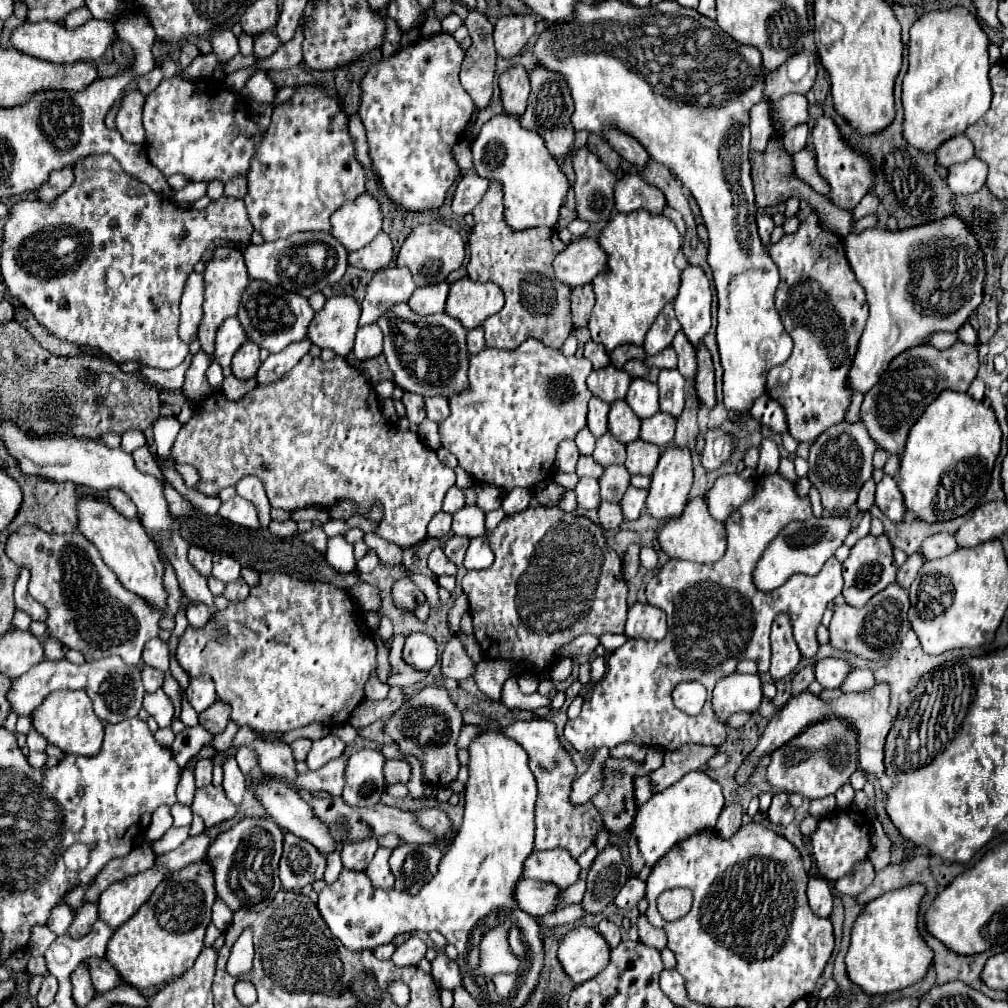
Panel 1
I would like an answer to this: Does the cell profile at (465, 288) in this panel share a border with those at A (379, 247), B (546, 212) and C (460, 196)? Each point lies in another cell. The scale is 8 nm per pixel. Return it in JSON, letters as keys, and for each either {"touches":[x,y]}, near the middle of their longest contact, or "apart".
{"A":"apart","B":"apart","C":"apart"}

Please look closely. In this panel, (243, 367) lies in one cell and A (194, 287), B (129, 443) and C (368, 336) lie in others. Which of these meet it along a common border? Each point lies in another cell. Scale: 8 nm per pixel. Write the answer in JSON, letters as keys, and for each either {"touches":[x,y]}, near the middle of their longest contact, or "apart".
{"A":"apart","B":"apart","C":"apart"}

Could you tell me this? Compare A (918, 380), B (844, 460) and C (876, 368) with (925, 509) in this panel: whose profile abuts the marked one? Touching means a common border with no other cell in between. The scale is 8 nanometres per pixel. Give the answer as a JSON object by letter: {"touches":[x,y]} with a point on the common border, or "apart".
{"A":{"touches":[923,412]},"B":"apart","C":"apart"}

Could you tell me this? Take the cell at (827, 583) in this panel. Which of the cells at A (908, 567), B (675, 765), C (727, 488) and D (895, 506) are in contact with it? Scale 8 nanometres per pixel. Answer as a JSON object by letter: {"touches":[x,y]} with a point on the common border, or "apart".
{"A":"apart","B":{"touches":[693,742]},"C":{"touches":[744,501]},"D":"apart"}

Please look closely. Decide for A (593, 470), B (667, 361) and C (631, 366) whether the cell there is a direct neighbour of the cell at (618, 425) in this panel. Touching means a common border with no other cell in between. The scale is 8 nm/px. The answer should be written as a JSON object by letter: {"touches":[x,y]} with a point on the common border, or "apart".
{"A":"apart","B":"apart","C":"apart"}

